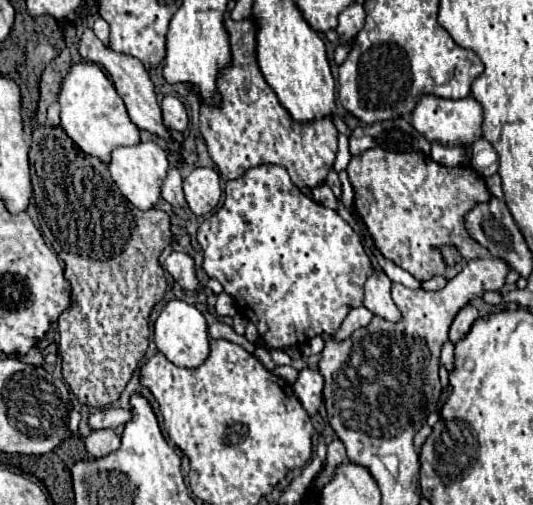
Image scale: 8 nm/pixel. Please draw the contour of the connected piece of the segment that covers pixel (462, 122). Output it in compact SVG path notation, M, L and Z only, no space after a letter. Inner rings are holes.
M424 94L416 108L412 110L410 124L426 138L426 140L438 140L444 144L466 144L470 146L474 140L482 136L482 110L480 104L468 96L462 100L448 100L448 98L438 98L432 94Z

